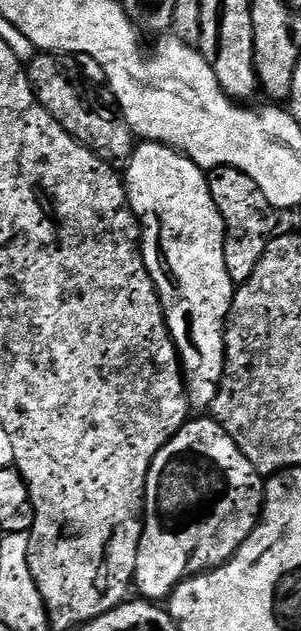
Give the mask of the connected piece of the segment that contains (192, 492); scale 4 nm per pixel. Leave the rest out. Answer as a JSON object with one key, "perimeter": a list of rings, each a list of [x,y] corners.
{"perimeter":[[[212,418],[190,419],[155,454],[145,491],[145,525],[135,562],[135,588],[146,601],[165,602],[184,580],[230,560],[253,532],[265,502],[265,480]]]}

